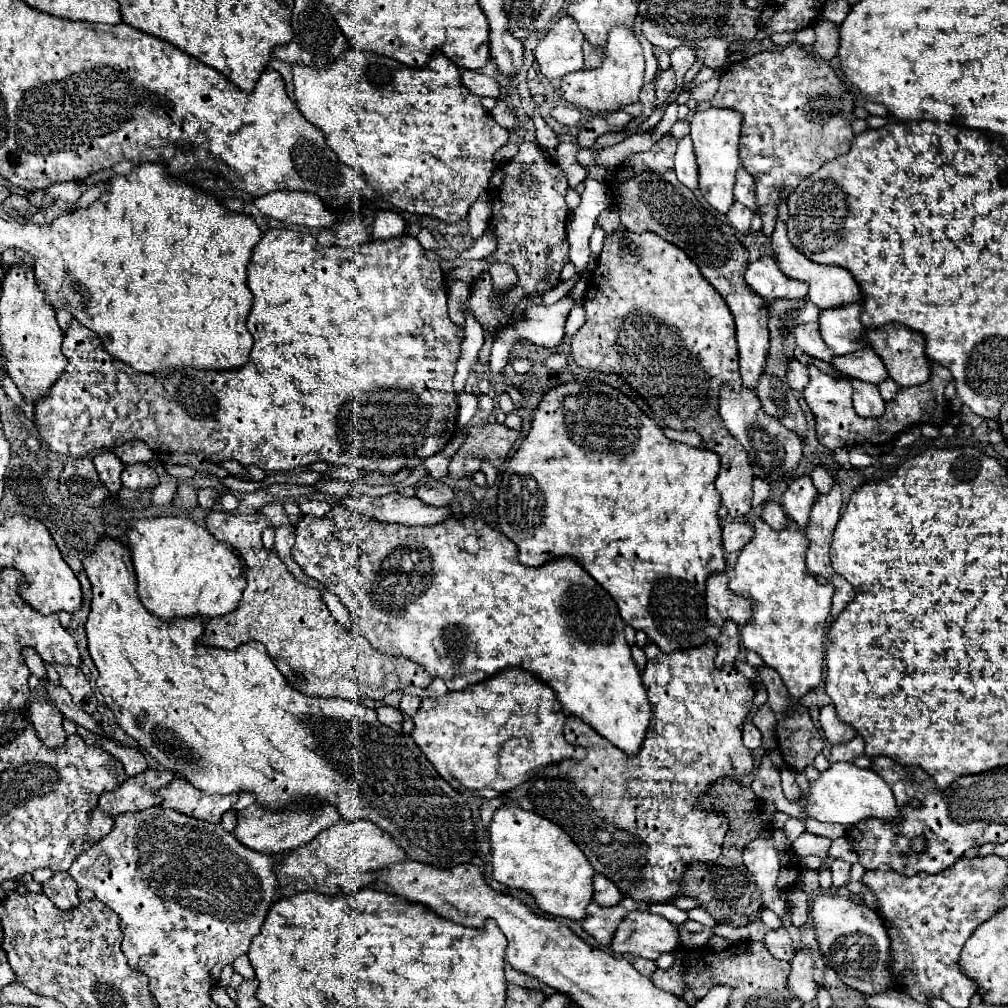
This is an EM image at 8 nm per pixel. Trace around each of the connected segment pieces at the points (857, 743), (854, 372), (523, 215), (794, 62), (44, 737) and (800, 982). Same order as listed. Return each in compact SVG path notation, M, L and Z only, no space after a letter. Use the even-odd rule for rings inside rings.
M857 736L853 738L851 742L847 744L839 744L839 746L833 746L831 748L831 756L829 756L829 762L835 764L835 762L853 762L855 758L863 756L863 738Z
M861 348L847 356L833 356L831 366L845 376L853 376L871 384L879 384L889 378L887 368L883 368L883 362L879 356L875 356L875 352L871 352L871 348Z
M533 141L519 146L519 154L509 160L501 170L497 170L489 184L489 200L493 204L493 216L489 222L491 234L497 238L495 252L487 258L489 262L507 262L515 268L519 284L511 294L503 298L503 308L495 308L491 298L491 278L487 274L479 276L473 284L471 298L461 306L463 314L471 312L485 332L495 332L511 320L513 306L521 298L539 296L559 284L561 268L569 262L569 244L565 242L565 222L567 222L567 178L557 164L551 164L542 153L541 147ZM529 172L535 178L531 186L521 182L521 174ZM553 246L557 246L557 258L553 256Z
M791 42L789 46L777 52L761 52L749 58L743 58L739 64L729 66L719 82L719 90L711 100L715 108L731 108L741 114L741 144L739 144L739 158L743 168L755 180L755 194L757 194L757 214L763 222L763 234L771 236L775 222L777 222L777 206L785 200L801 180L817 172L825 162L845 154L853 140L851 122L855 118L855 94L851 86L843 78L837 76L837 70L831 68L825 60L813 56L809 50Z
M45 698L33 700L27 708L27 718L35 726L41 742L47 744L49 748L57 748L67 738L67 734L61 726L63 714L49 700L45 700Z
M803 948L801 954L795 954L791 962L791 976L789 976L789 992L803 1002L811 1002L817 996L817 984L813 980L813 952Z

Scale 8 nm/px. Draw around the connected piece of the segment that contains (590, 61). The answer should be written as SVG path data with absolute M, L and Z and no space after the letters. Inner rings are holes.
M591 44L583 46L583 52L585 52L585 66L583 70L593 70L593 68L599 68L601 66L601 60L603 60L603 52L595 52L591 48Z

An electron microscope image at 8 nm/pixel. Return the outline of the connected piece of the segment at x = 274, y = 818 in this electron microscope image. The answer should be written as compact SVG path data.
M251 804L237 812L237 826L235 826L233 834L243 846L247 846L255 852L279 854L279 852L287 852L291 848L311 842L321 830L337 824L339 820L341 820L339 812L331 810L329 806L325 806L325 808L307 806L305 810L297 810L297 812L271 812L257 804Z

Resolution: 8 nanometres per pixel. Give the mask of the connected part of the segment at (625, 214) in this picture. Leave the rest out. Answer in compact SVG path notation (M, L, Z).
M667 136L659 140L649 152L633 154L627 164L633 168L633 178L623 180L621 194L617 198L617 208L621 214L621 224L629 232L655 232L679 246L701 270L701 274L715 286L715 290L727 302L735 324L737 324L737 344L739 344L739 372L743 386L749 390L757 388L757 382L765 370L769 352L769 330L767 330L767 310L763 300L745 286L743 272L747 270L745 246L733 234L733 228L721 222L717 216L707 212L695 194L679 184L673 172L675 138Z

